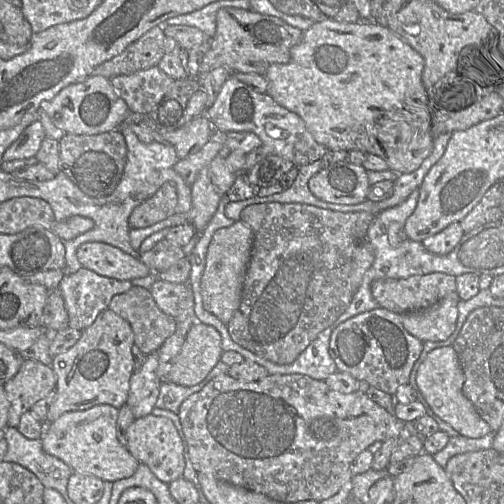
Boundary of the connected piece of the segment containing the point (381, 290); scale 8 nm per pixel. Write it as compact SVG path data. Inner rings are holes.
M442 272L413 275L400 279L381 278L374 280L371 284L372 296L380 307L399 314L428 309L456 290L456 276Z

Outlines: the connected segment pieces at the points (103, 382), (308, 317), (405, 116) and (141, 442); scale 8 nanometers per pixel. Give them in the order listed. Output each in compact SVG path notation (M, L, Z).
M108 308L102 311L71 348L54 356L51 361L57 377L56 399L49 408L46 424L66 412L87 410L99 404L109 404L118 409L125 405L135 372L133 345L134 333L130 324Z
M269 202L245 207L240 220L253 231L253 246L241 303L227 324L233 341L275 364L293 363L318 334L348 308L354 294L350 281L354 251L367 239L375 216L365 211L340 212L301 203Z
M332 19L317 21L303 32L302 38L291 48L290 54L291 59L288 63L274 63L268 67L264 74L268 81L266 93L279 105L298 114L315 140L324 145L328 150L354 151L366 149L369 152L378 152L386 159L388 167L399 174L415 171L430 155L434 147L435 137L428 131L423 120L424 109L429 97L428 87L422 78L424 59L419 52L390 28L374 21L343 22Z
M151 413L135 419L126 432L126 447L139 463L148 466L166 484L183 476L186 464L184 447L177 428L169 418Z

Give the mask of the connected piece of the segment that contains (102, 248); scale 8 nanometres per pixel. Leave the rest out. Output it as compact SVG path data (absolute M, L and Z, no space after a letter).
M103 242L83 243L77 250L77 258L84 268L120 281L144 278L152 272L140 257Z

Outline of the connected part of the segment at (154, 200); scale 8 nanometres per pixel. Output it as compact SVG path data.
M165 182L157 192L134 208L129 217L132 229L152 226L176 213L178 195L173 182Z

